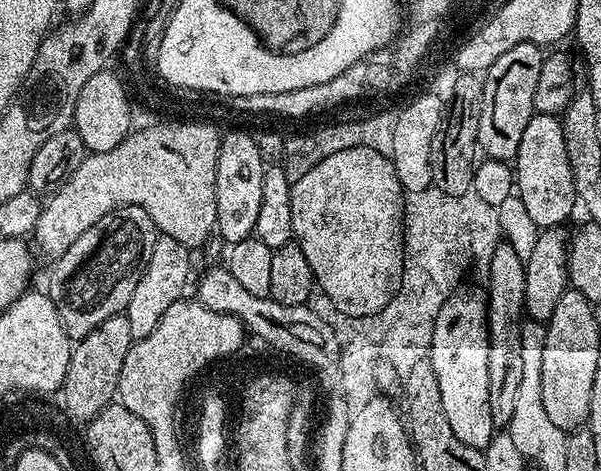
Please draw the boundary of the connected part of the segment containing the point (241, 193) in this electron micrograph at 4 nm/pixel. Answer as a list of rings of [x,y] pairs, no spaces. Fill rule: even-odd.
[[[236,129],[233,133],[225,132],[220,138],[220,150],[218,151],[218,171],[216,172],[216,227],[215,232],[229,246],[238,243],[242,239],[253,236],[258,223],[258,211],[262,211],[262,179],[266,163],[258,151],[258,143],[250,132],[243,133]]]

